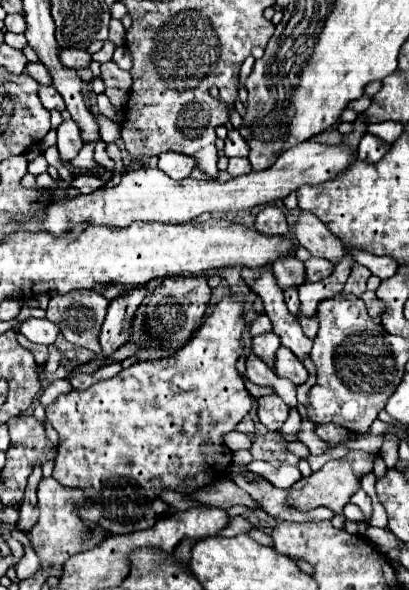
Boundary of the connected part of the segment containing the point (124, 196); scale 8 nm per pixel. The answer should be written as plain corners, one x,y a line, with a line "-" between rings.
302,142
294,148
286,150
272,168
262,172
250,172
230,182
218,180
172,180
158,168
140,168
130,170
122,176
120,184
104,190
96,190
88,196
78,194
74,198
50,204
42,214
32,218
30,232
48,232
54,236
64,236
78,224
90,226
128,226
136,220
146,222
168,222
180,224
196,218
202,212
228,212
228,210
248,210
254,206
262,206
274,200
284,200
290,192
296,192
304,184
322,184
326,180
336,178
340,172
346,172
356,162
356,150
346,144
328,146
318,142

